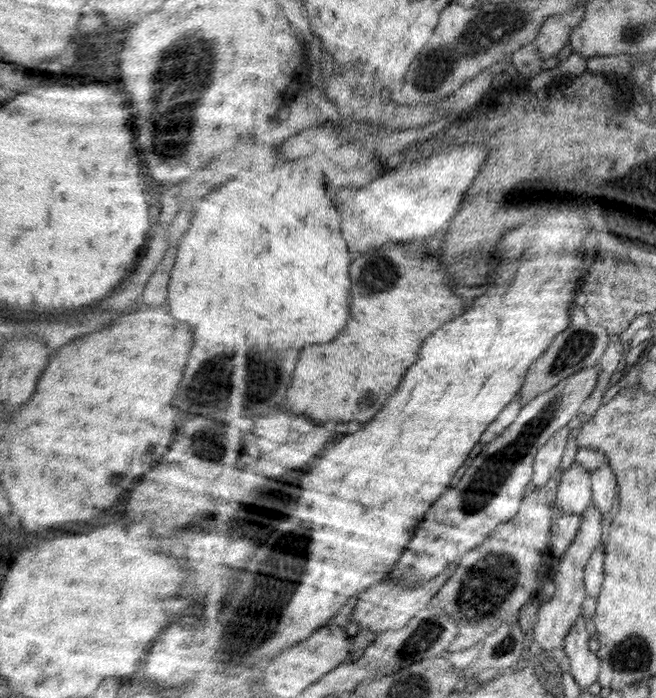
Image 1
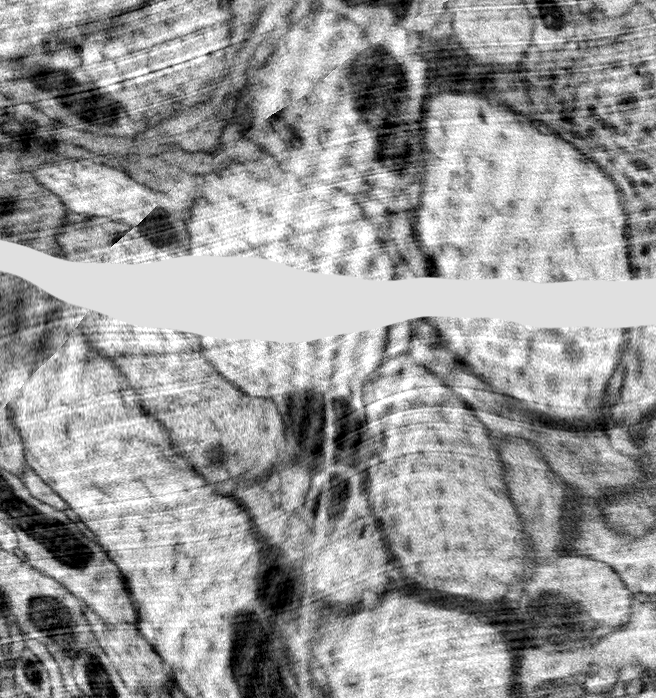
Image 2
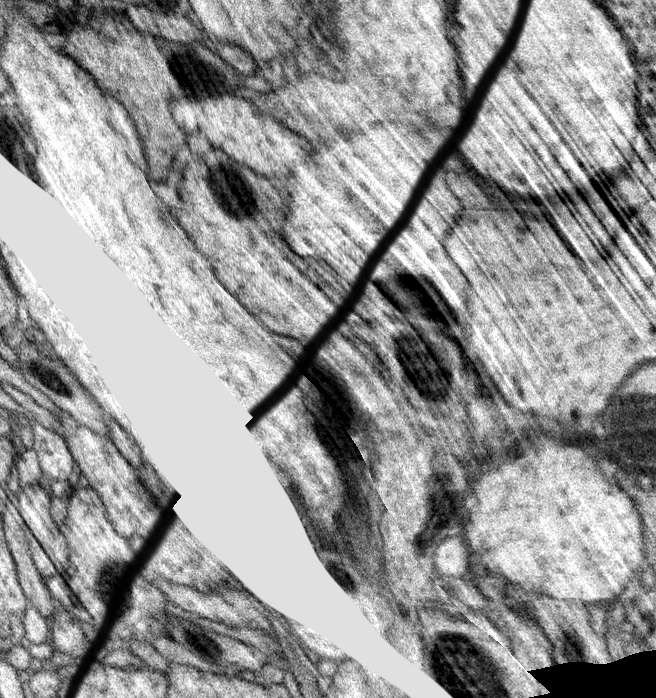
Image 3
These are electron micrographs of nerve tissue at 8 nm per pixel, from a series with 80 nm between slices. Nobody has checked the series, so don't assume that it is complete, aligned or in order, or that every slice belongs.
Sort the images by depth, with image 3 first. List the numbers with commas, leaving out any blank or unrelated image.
3, 1, 2

